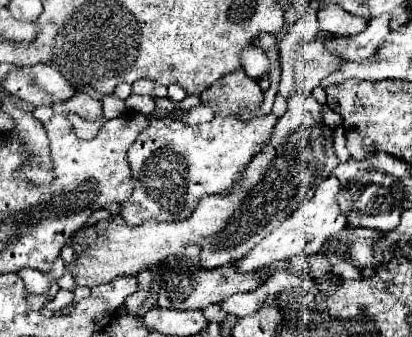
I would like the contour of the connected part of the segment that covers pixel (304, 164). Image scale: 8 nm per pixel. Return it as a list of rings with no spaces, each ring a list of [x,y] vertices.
[[[319,29],[317,37],[313,41],[301,41],[297,45],[297,51],[295,51],[295,57],[293,57],[295,59],[294,94],[288,98],[287,113],[277,121],[277,125],[275,125],[275,129],[269,137],[269,143],[245,167],[245,171],[237,179],[237,185],[233,187],[233,191],[229,191],[227,195],[209,195],[205,199],[201,199],[197,209],[193,211],[193,215],[185,221],[179,221],[179,223],[145,223],[141,227],[109,223],[107,225],[107,235],[105,235],[105,223],[95,223],[87,229],[81,229],[79,235],[71,241],[71,245],[77,253],[77,257],[75,257],[75,283],[95,287],[95,285],[111,281],[119,275],[137,275],[141,269],[153,267],[153,265],[161,263],[163,259],[167,259],[169,255],[179,255],[181,257],[183,247],[191,245],[191,243],[199,245],[203,249],[201,251],[201,267],[215,269],[215,267],[233,263],[233,261],[241,259],[243,255],[247,255],[267,233],[271,233],[277,225],[281,225],[293,213],[293,209],[297,209],[303,201],[307,201],[315,193],[317,185],[323,179],[327,179],[339,163],[339,159],[333,151],[331,129],[325,127],[323,123],[315,121],[311,111],[307,111],[303,106],[304,100],[312,94],[312,90],[343,63],[343,59],[339,55],[329,53],[325,49],[325,41],[329,37],[331,37],[329,33]]]

